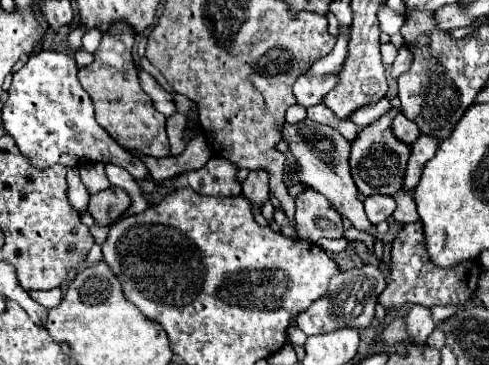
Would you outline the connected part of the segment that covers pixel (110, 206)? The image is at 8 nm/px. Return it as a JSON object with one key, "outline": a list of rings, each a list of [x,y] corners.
{"outline":[[[109,186],[103,192],[97,192],[91,196],[87,210],[101,226],[111,226],[117,218],[125,216],[125,212],[131,208],[131,198],[123,188]]]}

